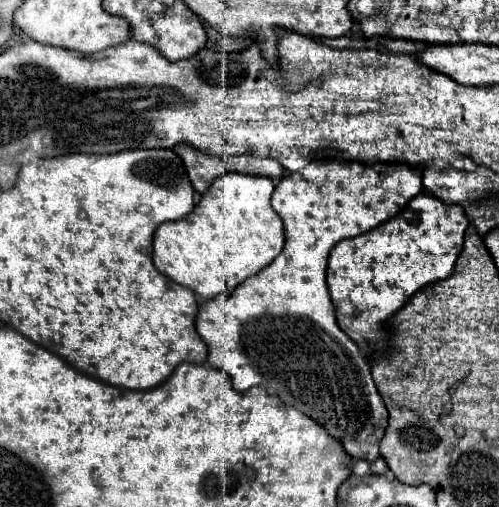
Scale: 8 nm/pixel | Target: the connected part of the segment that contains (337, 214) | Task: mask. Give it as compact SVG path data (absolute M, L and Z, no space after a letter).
M321 159L309 163L303 171L281 177L271 197L271 205L285 227L285 247L281 255L275 257L263 271L237 285L233 293L201 303L195 319L197 333L209 347L207 363L229 373L237 391L253 385L263 387L285 405L317 421L351 457L365 459L369 463L379 457L379 441L387 429L387 409L373 383L365 353L359 351L357 343L337 325L335 307L325 281L327 257L341 239L367 233L377 227L377 223L395 217L399 209L421 191L421 173L411 169L407 163L363 165Z

